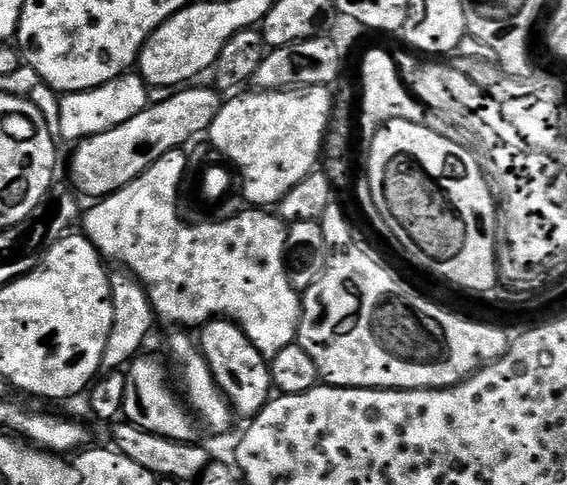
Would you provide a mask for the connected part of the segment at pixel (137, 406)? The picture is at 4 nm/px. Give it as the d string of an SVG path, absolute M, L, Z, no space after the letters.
M148 354L139 355L129 363L125 375L122 416L127 423L174 442L193 443L197 439L197 423L183 401L179 397L177 399L170 390L170 384L166 380L166 368L160 361Z

